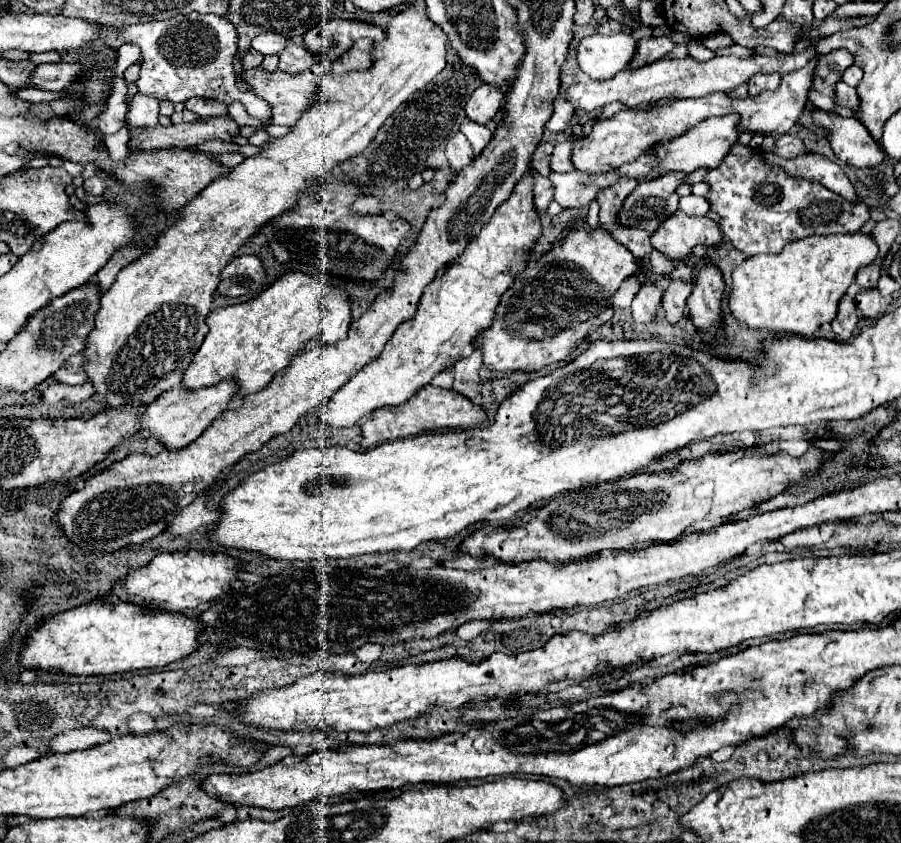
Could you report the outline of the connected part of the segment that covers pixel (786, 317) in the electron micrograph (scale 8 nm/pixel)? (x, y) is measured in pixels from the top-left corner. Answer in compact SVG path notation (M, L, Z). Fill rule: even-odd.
M834 234L834 236L810 236L788 244L780 254L756 254L744 260L732 272L732 292L730 310L738 322L746 322L752 330L766 330L780 336L804 336L812 334L824 324L832 322L838 314L840 298L846 294L848 286L856 280L856 272L872 264L878 256L878 244L870 234Z

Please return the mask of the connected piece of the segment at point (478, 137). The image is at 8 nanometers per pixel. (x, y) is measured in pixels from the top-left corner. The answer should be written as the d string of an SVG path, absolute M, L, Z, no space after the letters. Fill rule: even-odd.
M464 120L462 126L460 126L460 132L462 132L462 134L468 138L468 142L472 144L474 154L482 152L484 146L488 146L488 142L490 142L490 138L492 138L492 132L490 132L486 126L480 126L480 124L472 122L472 120Z

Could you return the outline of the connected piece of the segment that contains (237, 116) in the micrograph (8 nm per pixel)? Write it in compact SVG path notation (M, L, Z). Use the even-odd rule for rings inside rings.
M234 102L228 106L228 114L230 114L230 116L232 116L232 118L234 118L234 120L236 120L236 122L238 122L241 127L253 126L265 128L270 124L265 120L260 120L258 118L250 116L246 112L244 106L239 102Z

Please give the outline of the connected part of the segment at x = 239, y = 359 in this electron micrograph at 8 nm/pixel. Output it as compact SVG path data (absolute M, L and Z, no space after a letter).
M288 272L256 298L210 312L206 324L210 332L186 368L182 386L202 390L224 380L234 380L238 386L236 396L244 398L266 388L310 340L318 338L324 344L332 344L346 338L350 328L350 302L344 289L332 280L320 282L300 272Z

